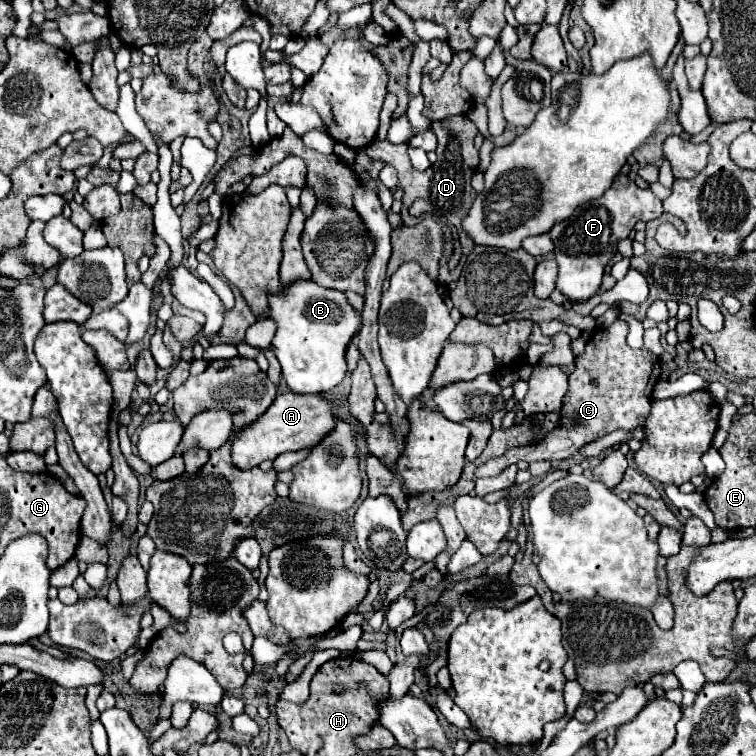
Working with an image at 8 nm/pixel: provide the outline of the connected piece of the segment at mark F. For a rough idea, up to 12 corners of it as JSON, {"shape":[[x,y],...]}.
{"shape":[[620,173],[550,229],[556,289],[600,291],[604,267],[662,201]]}

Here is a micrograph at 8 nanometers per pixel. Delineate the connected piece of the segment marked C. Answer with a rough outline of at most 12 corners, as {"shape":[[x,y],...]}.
{"shape":[[628,323],[596,327],[576,357],[562,427],[480,465],[560,461],[646,423],[660,359]]}

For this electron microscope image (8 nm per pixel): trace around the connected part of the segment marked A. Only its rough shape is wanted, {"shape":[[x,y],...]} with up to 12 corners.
{"shape":[[282,393],[232,443],[236,467],[314,447],[336,427],[326,395]]}

